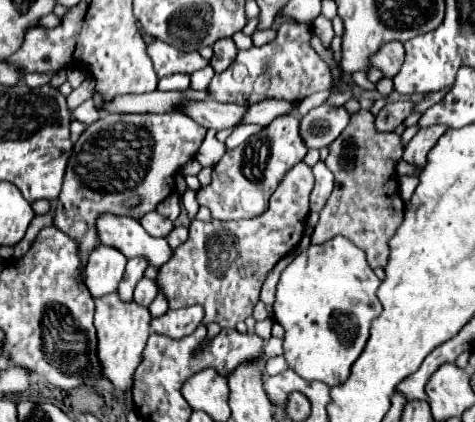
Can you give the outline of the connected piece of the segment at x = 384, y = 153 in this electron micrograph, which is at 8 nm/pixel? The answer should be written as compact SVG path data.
M360 109L350 117L350 125L342 131L342 137L338 137L328 149L330 153L324 163L334 173L334 191L320 211L312 243L322 245L332 237L342 235L364 249L370 265L384 267L388 261L388 241L396 233L404 215L404 201L398 195L394 169L394 163L404 151L400 135L378 133L374 129L374 115Z

